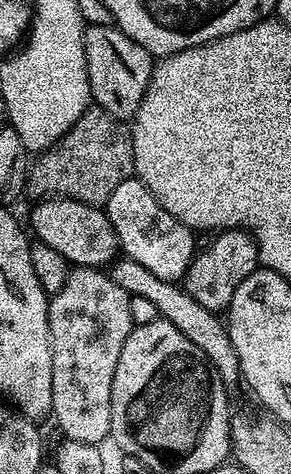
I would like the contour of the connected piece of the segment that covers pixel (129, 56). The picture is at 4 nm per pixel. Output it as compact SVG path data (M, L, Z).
M115 24L85 25L84 47L86 72L90 76L93 103L115 118L135 119L138 108L142 104L142 96L146 96L146 88L150 84L154 65L153 54L142 48L142 44L134 44L134 40L130 40L130 36L123 34Z

